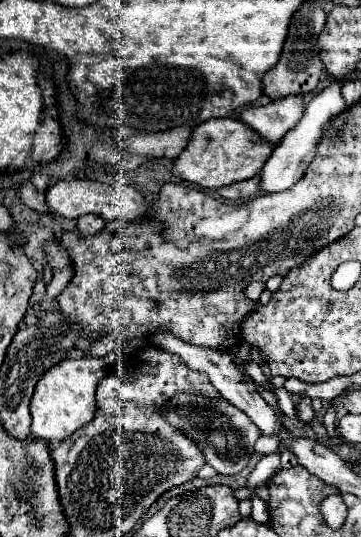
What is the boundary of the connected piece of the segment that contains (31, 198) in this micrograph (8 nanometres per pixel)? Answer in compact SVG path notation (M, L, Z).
M25 183L19 193L21 193L21 201L23 201L27 207L31 207L31 209L35 209L37 213L43 213L43 215L49 213L47 203L45 203L45 195L37 193L31 183Z

